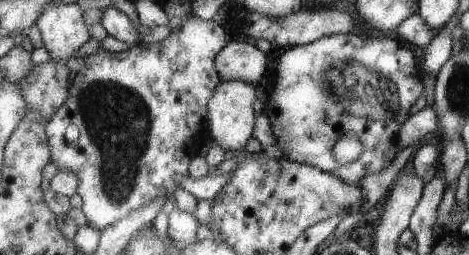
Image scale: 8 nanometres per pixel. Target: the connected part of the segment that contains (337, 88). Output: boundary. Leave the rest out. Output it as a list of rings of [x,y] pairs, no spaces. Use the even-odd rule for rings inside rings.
[[[339,34],[321,38],[309,45],[298,45],[283,52],[279,58],[278,67],[276,68],[275,86],[265,108],[265,114],[274,127],[274,132],[278,139],[277,147],[287,156],[287,159],[304,162],[313,167],[319,167],[323,171],[328,171],[330,174],[336,175],[349,185],[357,186],[361,178],[364,178],[370,173],[380,172],[387,166],[390,166],[392,161],[401,153],[401,150],[403,150],[400,148],[397,138],[399,138],[401,126],[410,117],[408,114],[409,108],[417,102],[417,99],[419,96],[422,96],[421,94],[423,94],[423,90],[425,90],[423,82],[417,78],[419,70],[417,70],[414,52],[411,52],[412,47],[399,43],[400,41],[393,36],[388,36],[387,38],[374,38],[371,36],[371,38],[367,38],[367,36],[359,36],[359,34]],[[354,130],[357,132],[357,136],[363,144],[363,155],[354,162],[342,164],[333,153],[334,147],[344,135],[349,135]]]

